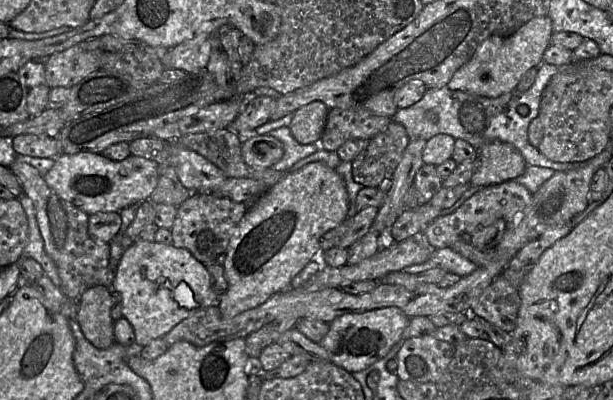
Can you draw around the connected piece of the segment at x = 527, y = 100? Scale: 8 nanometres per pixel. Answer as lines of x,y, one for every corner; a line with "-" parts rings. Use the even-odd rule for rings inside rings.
542,62
533,85
527,91
520,92
515,88
497,98
484,97
461,90
451,90
447,86
439,89
427,89
420,101
408,108
398,109
392,120
405,127
410,140
422,138
427,141
435,135
448,134
455,139
467,141
477,149
492,141
512,144
519,150
527,163
525,172
515,180
534,194
545,181
555,174
555,170
535,166
537,163
535,151
538,148
529,142
528,128
530,122
539,116
543,91
551,77
558,71
559,67
-
520,105
529,107
528,115
521,116
518,113
517,108
-
427,111
434,111
438,116
436,123
426,117

